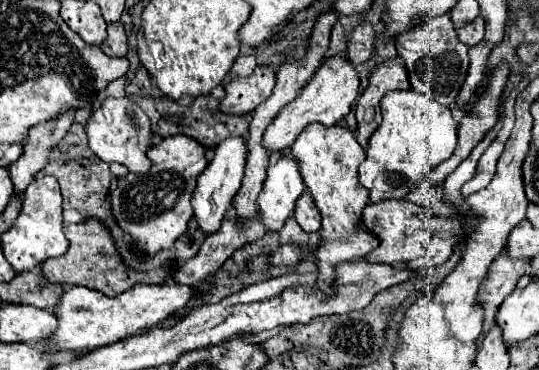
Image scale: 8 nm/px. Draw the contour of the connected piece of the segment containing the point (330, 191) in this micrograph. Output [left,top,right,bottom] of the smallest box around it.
[292,123,378,295]

